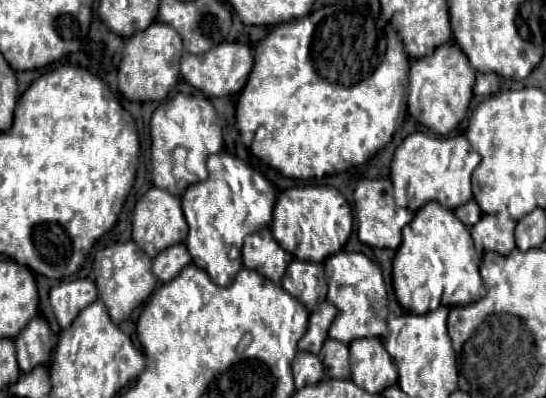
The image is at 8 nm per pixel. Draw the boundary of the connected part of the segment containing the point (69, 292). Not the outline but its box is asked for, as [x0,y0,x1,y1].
[49,279,97,329]

